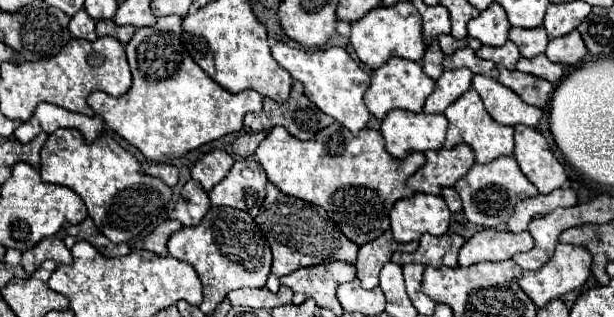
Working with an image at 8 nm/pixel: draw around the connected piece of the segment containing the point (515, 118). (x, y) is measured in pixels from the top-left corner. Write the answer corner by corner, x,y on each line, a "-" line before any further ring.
473,75
473,89
483,99
483,105
487,113
501,125
529,125
535,127
541,119
543,111
539,107
527,105
517,93
509,91
499,81
485,77
485,75

